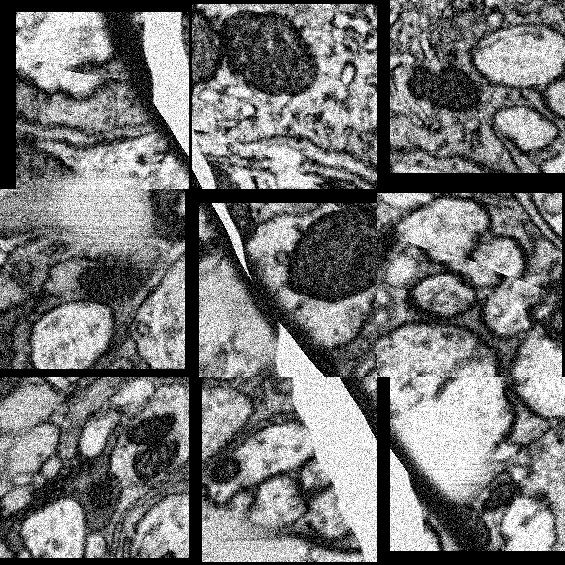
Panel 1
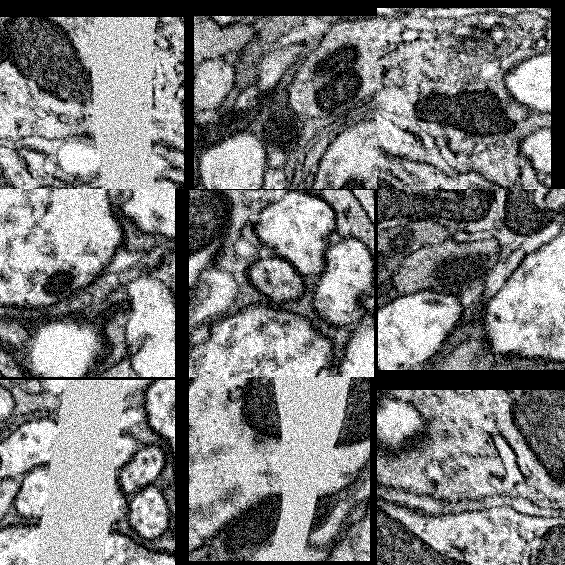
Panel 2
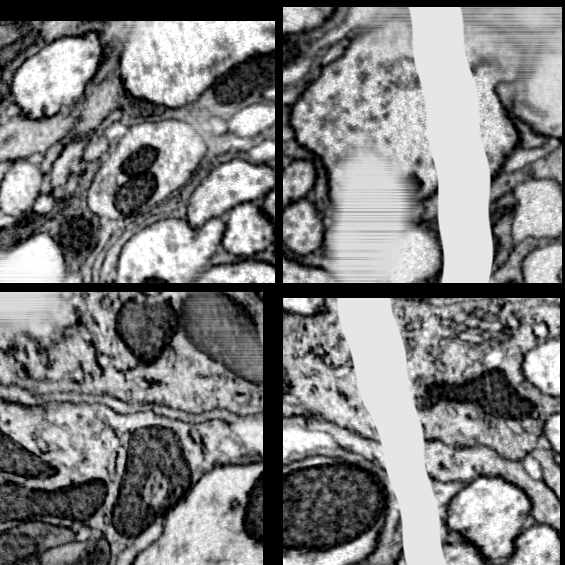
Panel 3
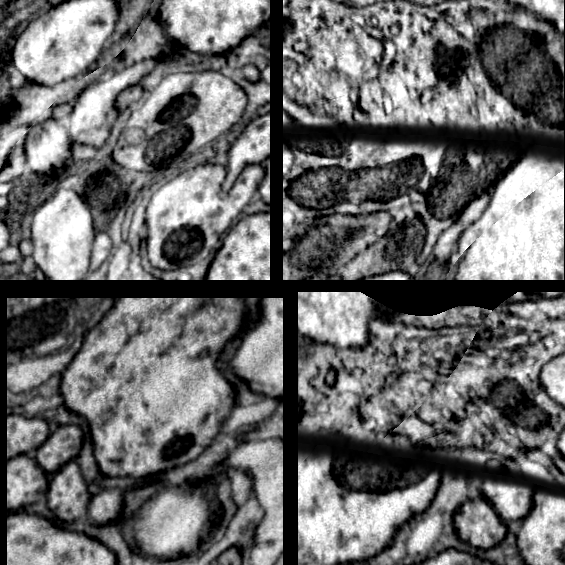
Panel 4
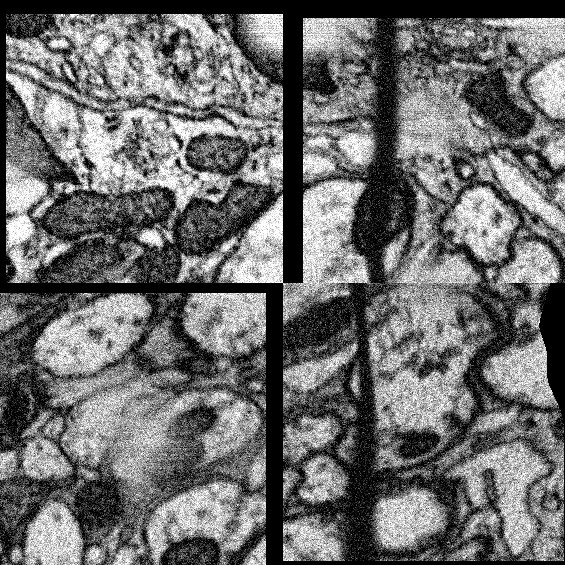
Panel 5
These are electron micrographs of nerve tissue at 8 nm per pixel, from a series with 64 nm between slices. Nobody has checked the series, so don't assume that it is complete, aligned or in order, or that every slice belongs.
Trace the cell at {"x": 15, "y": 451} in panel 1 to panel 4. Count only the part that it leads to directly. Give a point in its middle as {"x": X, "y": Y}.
{"x": 49, "y": 148}

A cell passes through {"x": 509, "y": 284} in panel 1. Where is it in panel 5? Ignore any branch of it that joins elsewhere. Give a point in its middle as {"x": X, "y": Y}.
{"x": 526, "y": 282}

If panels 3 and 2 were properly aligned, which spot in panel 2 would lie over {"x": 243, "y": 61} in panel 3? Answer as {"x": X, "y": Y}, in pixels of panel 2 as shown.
{"x": 260, "y": 500}

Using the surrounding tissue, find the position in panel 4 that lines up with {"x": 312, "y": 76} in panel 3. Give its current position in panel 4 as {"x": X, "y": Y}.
{"x": 75, "y": 345}

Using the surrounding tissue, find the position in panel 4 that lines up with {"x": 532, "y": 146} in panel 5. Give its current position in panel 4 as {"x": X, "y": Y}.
{"x": 557, "y": 437}

